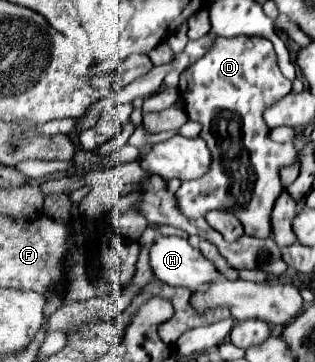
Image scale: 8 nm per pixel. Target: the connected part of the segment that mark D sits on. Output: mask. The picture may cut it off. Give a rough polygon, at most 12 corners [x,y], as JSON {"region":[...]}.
{"region":[[216,37],[180,73],[208,173],[176,191],[188,219],[232,209],[270,237],[294,143],[262,117],[292,91],[272,43]]}

